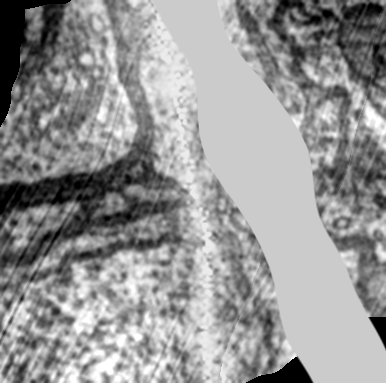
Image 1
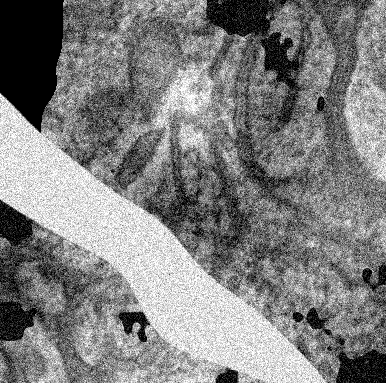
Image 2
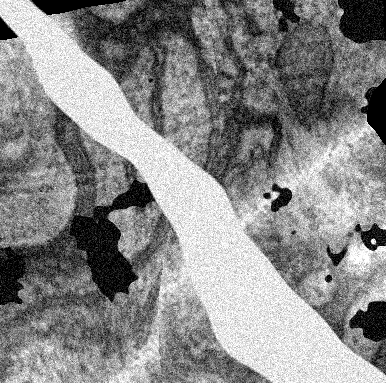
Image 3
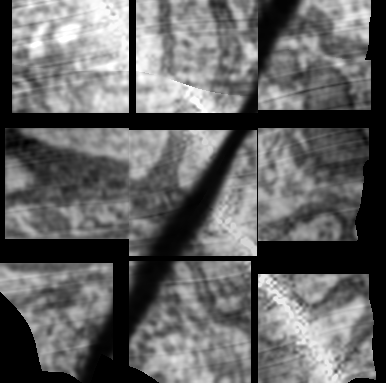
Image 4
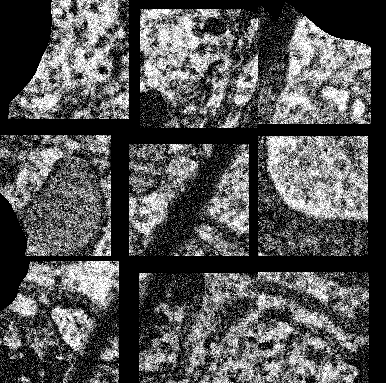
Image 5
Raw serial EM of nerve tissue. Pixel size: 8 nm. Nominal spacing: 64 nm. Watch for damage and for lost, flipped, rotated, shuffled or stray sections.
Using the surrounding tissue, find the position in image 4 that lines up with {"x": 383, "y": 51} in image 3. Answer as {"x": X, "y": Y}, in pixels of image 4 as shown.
{"x": 307, "y": 25}

